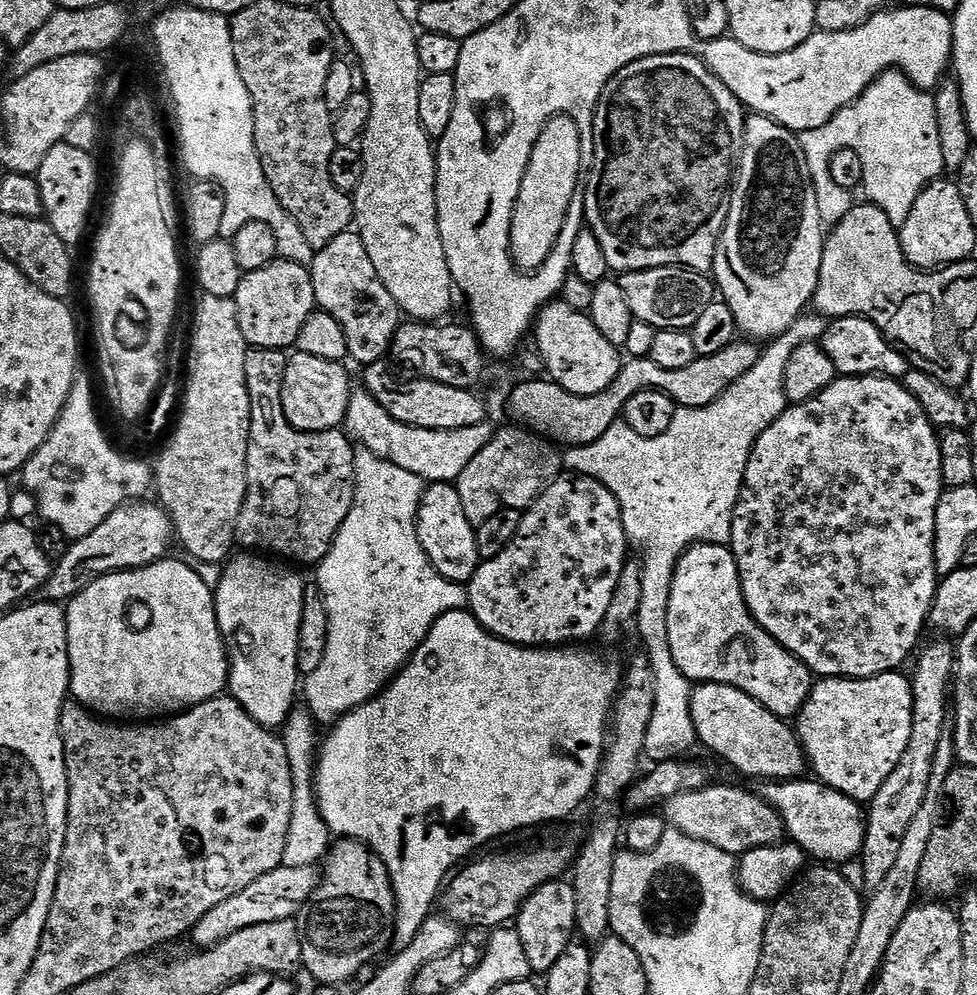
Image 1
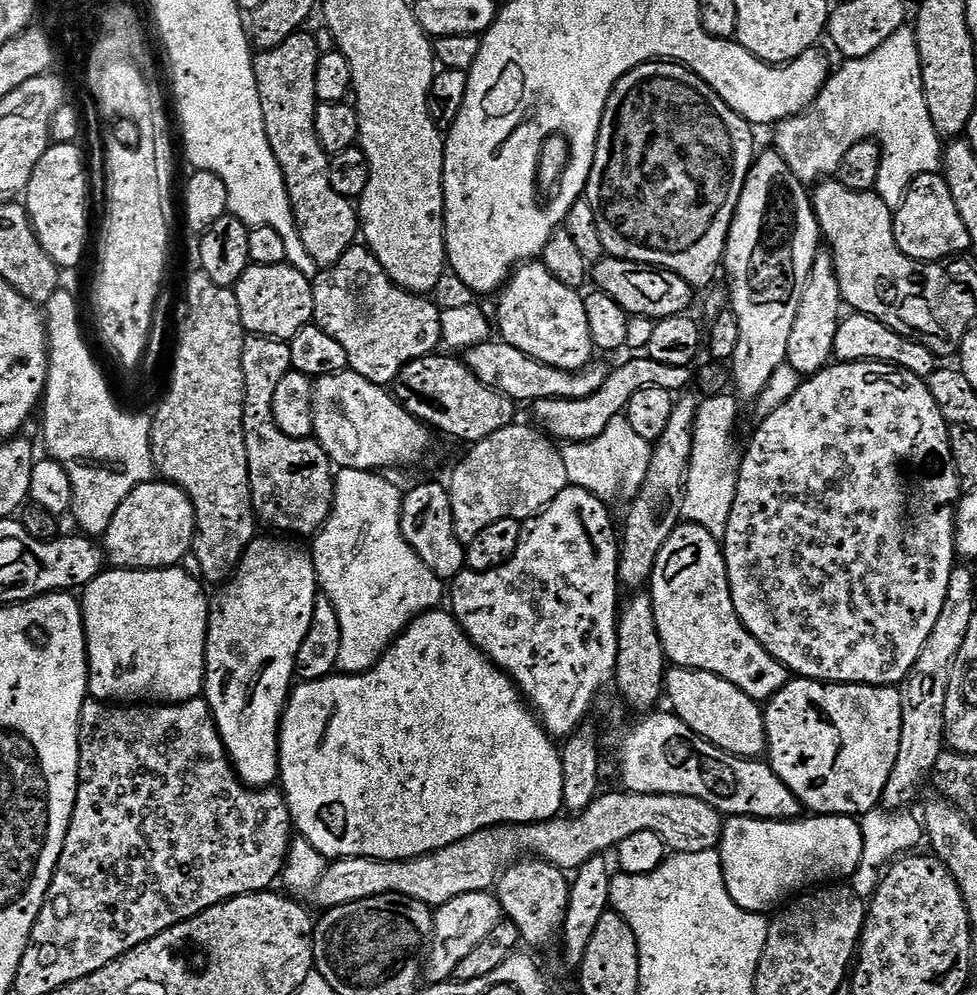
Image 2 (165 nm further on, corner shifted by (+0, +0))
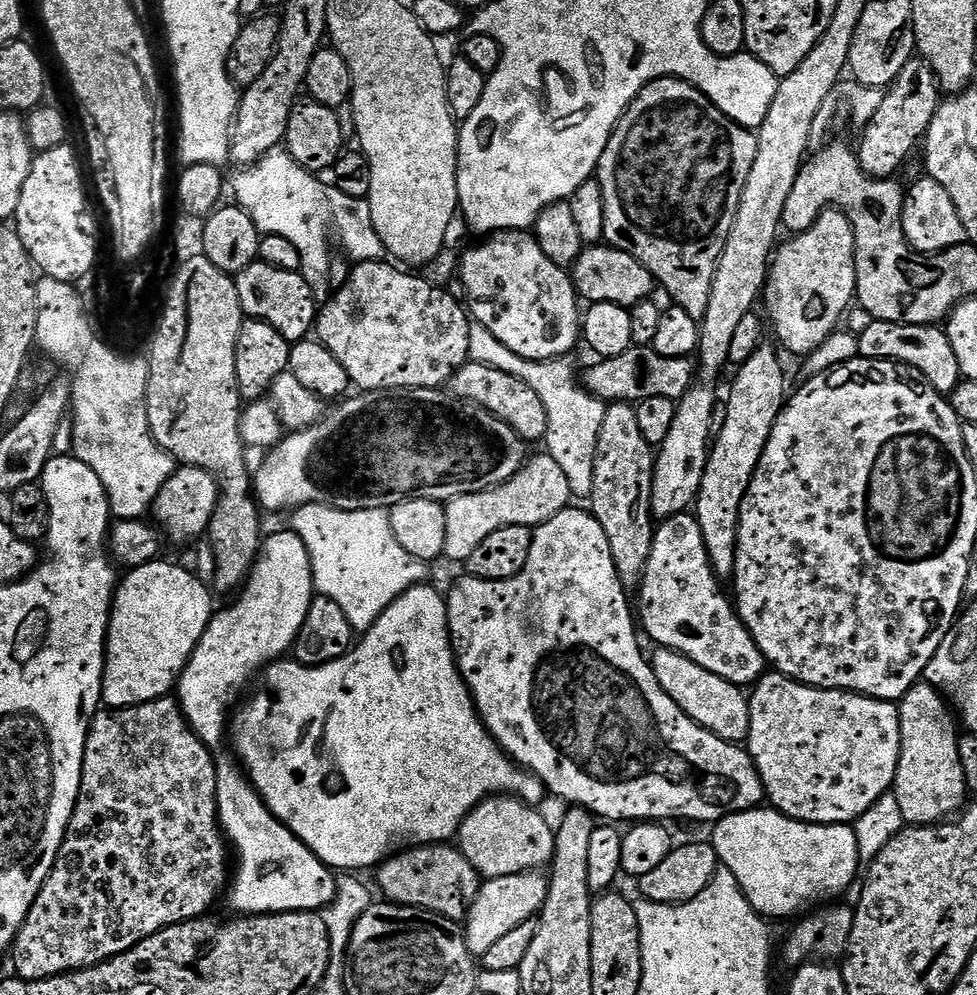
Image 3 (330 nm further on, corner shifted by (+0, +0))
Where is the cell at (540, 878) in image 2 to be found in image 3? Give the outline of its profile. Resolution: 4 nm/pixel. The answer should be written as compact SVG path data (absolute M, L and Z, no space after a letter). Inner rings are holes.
M508 794L483 800L462 822L458 833L460 853L481 877L490 880L543 869L551 861L555 845L553 825L548 825L540 810Z

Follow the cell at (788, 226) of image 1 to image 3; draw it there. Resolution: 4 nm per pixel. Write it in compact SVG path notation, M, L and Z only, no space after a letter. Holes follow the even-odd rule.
M761 344L744 364L735 369L736 377L728 392L728 405L725 408L723 405L722 419L711 441L706 470L702 474L702 486L696 495L694 515L702 530L706 554L720 578L731 577L734 570L742 498L746 498L750 478L754 478L762 450L766 450L770 430L774 430L774 422L786 403L784 368L776 357L777 349L772 349L770 344Z

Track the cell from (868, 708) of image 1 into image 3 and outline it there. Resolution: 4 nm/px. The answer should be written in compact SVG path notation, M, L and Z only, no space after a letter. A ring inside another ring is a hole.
M775 670L769 671L756 681L750 692L748 701L750 710L750 730L746 741L746 751L756 764L760 780L764 783L764 795L767 803L776 811L792 820L800 820L803 824L847 824L851 825L883 795L890 792L896 783L896 767L900 757L900 710L891 700L875 700L873 696L861 696L858 692L839 692L837 688L812 688L801 684L791 676Z

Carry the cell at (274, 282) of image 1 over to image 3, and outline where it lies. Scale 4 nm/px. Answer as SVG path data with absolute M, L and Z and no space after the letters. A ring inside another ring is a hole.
M257 262L239 272L235 282L245 317L265 320L289 342L305 339L313 331L318 315L318 297L299 272L278 270L269 264Z

